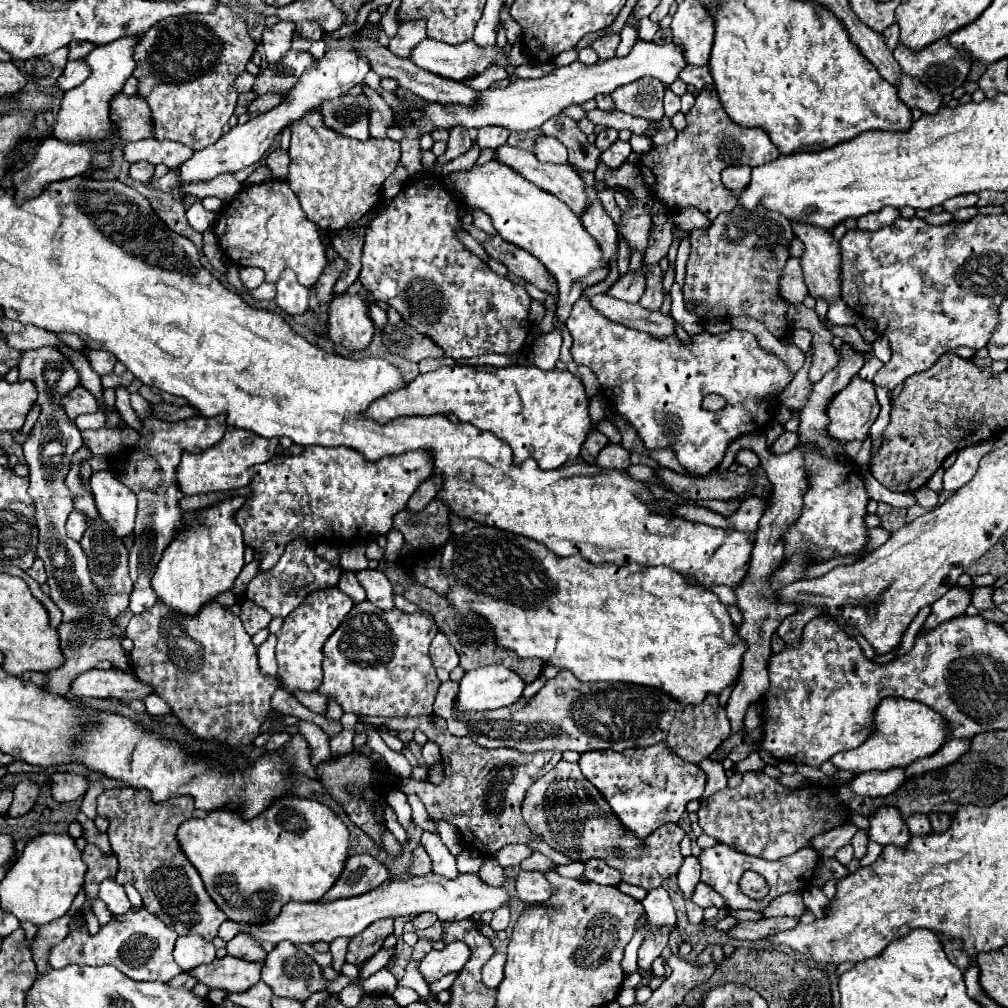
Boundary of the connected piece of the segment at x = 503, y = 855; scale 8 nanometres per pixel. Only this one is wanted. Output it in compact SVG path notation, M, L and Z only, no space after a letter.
M512 844L512 846L502 846L496 854L490 854L492 860L496 860L500 866L516 866L520 864L524 858L528 858L532 854L532 850L524 844Z

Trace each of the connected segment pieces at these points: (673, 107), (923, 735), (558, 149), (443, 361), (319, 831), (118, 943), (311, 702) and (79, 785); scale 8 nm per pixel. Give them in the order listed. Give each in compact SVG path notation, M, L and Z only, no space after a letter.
M670 88L666 90L666 96L664 96L664 112L668 118L672 118L676 112L680 112L680 96L676 96Z
M886 698L874 710L872 720L872 734L870 738L844 754L834 754L830 762L838 770L848 770L854 774L868 772L868 770L888 770L896 766L908 766L916 758L932 756L946 740L946 724L940 714L920 702L904 700L904 698Z
M540 136L536 140L534 154L540 162L552 162L552 164L566 164L568 162L568 152L564 150L564 146L556 138L548 138L548 136Z
M448 357L444 358L429 358L421 360L418 363L419 371L420 373L426 373L430 371L437 370L438 368L442 366L451 366L456 363L456 360Z
M284 796L252 820L244 820L230 808L212 810L206 818L190 818L180 824L176 840L226 918L256 924L272 920L290 900L320 900L344 868L348 834L346 824L328 806L310 798Z
M130 908L126 914L112 916L112 920L104 926L100 926L98 934L90 934L86 924L80 924L68 932L68 936L52 948L48 962L52 968L64 968L70 964L82 964L82 966L116 966L122 974L126 974L132 980L158 980L168 982L174 976L178 976L182 970L176 966L172 950L178 934L164 926L160 918L154 914L148 914L148 910Z
M294 691L292 694L298 698L298 701L317 714L326 714L327 706L328 706L328 699L323 694L318 692L304 692L304 691Z
M54 772L50 776L50 784L52 784L52 796L58 802L72 802L84 796L88 790L88 778L82 774Z

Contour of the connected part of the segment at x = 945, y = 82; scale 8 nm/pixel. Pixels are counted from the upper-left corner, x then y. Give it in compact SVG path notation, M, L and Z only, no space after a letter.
M946 38L928 44L926 48L918 50L918 52L906 48L904 44L898 44L894 48L894 58L900 64L904 74L908 74L912 78L918 78L924 86L928 86L930 90L934 90L934 92L938 92L942 96L952 94L958 86L964 84L964 80L966 80L966 76L970 72L970 64L972 64L972 60L966 54L960 54L956 48L952 48Z

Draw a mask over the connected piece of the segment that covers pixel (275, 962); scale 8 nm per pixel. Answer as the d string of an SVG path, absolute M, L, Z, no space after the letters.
M280 942L264 960L262 980L276 996L308 1000L310 994L326 988L320 966L292 942Z

